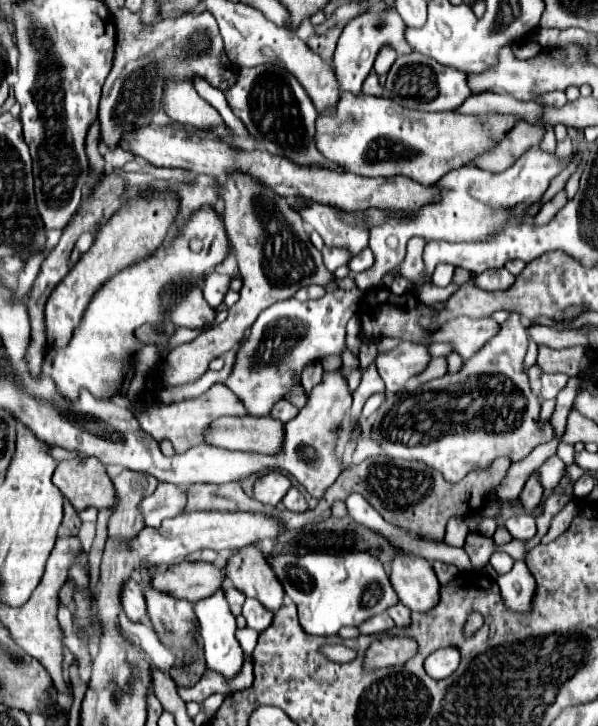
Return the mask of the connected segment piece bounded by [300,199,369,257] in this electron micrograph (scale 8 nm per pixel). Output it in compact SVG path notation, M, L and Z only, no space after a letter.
M310 199L304 203L306 207L300 211L304 223L316 229L328 247L342 247L350 251L352 257L356 257L368 246L368 230L362 211L354 212L358 223L346 223L336 217L334 207L326 207Z

